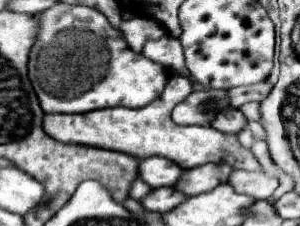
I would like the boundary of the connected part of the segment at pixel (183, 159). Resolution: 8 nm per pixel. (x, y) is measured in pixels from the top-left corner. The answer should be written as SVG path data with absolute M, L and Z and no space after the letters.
M169 74L167 88L163 90L163 94L155 102L143 108L101 108L101 110L91 110L77 116L45 114L43 130L47 130L51 138L63 144L83 144L83 146L127 152L139 160L147 156L163 156L183 168L203 166L207 162L227 162L237 170L261 170L253 152L243 148L235 134L223 134L211 126L179 126L171 120L173 108L179 102L183 102L183 98L187 98L191 92L193 92L193 86L187 78L183 78L181 74Z

